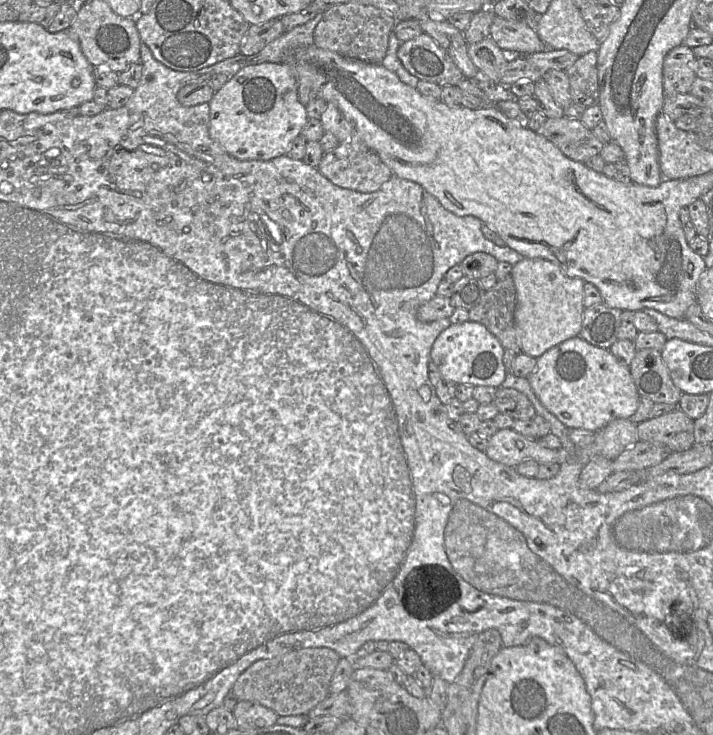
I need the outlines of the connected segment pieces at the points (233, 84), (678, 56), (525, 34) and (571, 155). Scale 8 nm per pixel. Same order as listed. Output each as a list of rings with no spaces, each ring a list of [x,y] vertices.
[[[263,62],[243,67],[214,93],[209,102],[211,138],[226,153],[242,161],[267,161],[286,155],[308,118],[306,107],[298,99],[297,80],[288,62]]]
[[[681,44],[673,48],[664,58],[663,91],[664,97],[675,94],[688,94],[696,76],[696,56],[693,50]]]
[[[495,16],[493,19],[489,38],[510,54],[527,55],[549,49],[534,28],[499,16]]]
[[[565,116],[548,118],[535,133],[551,142],[569,159],[581,163],[599,155],[605,145],[579,120]]]

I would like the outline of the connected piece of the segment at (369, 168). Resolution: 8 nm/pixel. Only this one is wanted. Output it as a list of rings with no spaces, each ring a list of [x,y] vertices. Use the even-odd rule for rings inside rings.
[[[356,131],[334,149],[325,152],[317,168],[332,184],[362,193],[378,190],[393,175],[391,169],[367,146]]]

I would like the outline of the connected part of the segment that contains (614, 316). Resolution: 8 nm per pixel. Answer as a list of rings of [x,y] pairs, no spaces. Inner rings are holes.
[[[605,304],[585,308],[579,337],[593,346],[609,350],[618,340],[622,311]]]

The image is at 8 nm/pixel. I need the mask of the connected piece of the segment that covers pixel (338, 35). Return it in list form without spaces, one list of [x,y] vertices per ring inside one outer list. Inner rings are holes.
[[[358,2],[337,4],[323,12],[314,30],[313,45],[350,59],[381,64],[388,50],[390,34],[397,22],[387,12],[371,5]]]

